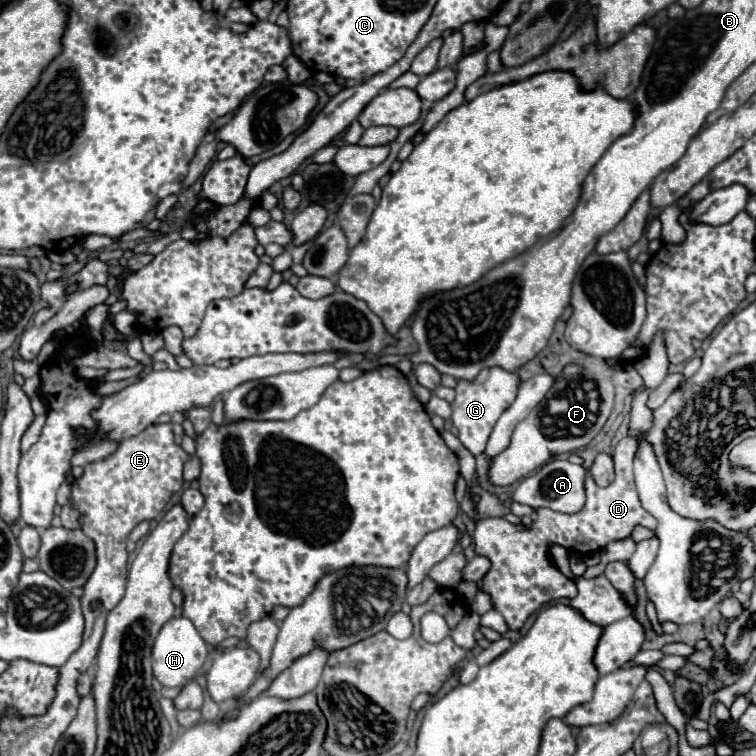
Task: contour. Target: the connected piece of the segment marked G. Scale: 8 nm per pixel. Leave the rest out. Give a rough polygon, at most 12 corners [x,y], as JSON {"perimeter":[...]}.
{"perimeter":[[486,368],[460,380],[452,424],[474,454],[486,450],[520,376]]}

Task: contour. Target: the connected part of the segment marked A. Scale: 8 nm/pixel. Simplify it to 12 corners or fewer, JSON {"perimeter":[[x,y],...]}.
{"perimeter":[[552,460],[514,490],[514,502],[576,514],[586,468]]}

